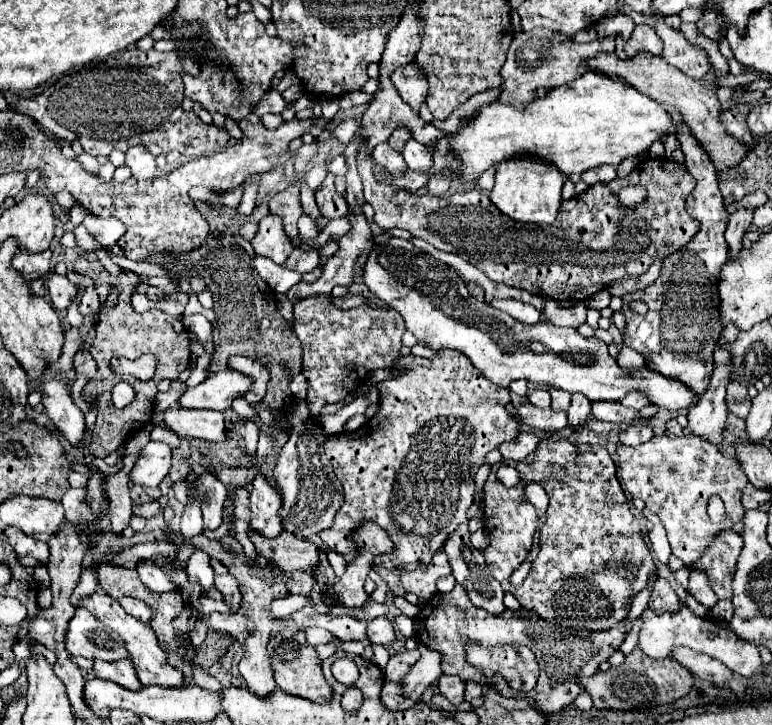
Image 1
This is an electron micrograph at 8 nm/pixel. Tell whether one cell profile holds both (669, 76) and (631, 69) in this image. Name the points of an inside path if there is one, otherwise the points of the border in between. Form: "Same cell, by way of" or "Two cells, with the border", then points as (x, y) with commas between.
Same cell, by way of (662, 73)

